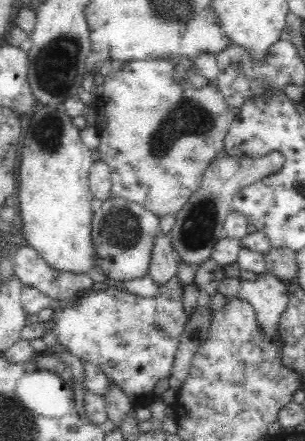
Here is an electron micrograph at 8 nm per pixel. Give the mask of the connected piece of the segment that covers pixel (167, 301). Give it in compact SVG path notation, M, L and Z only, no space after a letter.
M173 277L169 283L158 287L157 297L140 297L115 287L107 287L103 291L92 292L89 296L77 299L71 306L55 309L50 320L57 341L76 355L81 363L91 362L103 370L107 379L119 386L134 406L148 405L156 398L155 386L160 379L168 377L181 334L187 323L182 300L184 288L178 278Z

